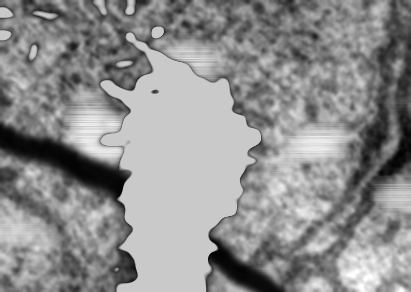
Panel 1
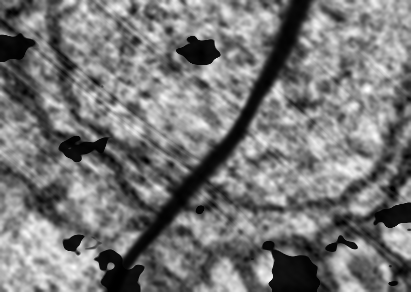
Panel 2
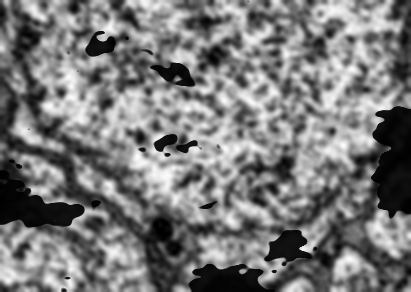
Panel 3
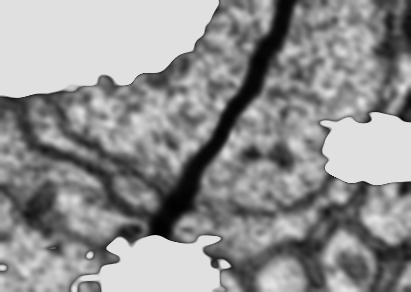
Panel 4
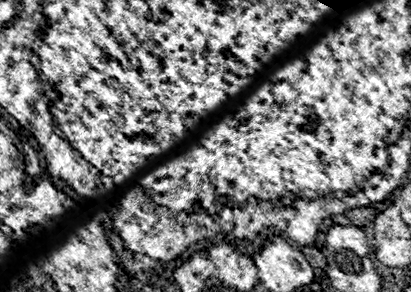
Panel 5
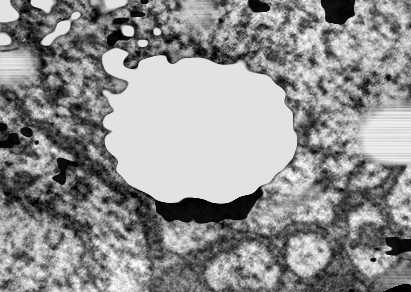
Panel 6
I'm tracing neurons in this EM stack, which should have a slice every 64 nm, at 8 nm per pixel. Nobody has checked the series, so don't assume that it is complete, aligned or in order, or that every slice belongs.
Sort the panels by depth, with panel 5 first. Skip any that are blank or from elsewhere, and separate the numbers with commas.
5, 6, 1, 2, 4, 3

